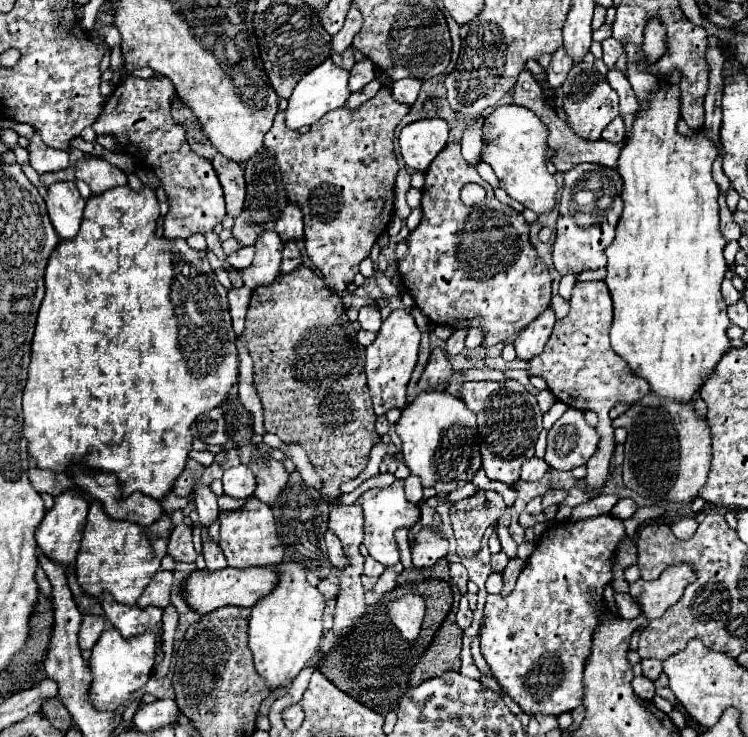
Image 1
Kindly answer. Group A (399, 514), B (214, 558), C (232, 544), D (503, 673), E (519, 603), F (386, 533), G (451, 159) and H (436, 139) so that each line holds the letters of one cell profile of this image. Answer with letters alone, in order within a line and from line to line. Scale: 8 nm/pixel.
A F
B
C
D E
G
H

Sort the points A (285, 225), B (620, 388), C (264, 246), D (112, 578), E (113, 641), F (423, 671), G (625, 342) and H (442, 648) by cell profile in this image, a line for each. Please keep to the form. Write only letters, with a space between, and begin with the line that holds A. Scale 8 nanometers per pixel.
A
B
C
D
E
F H
G

